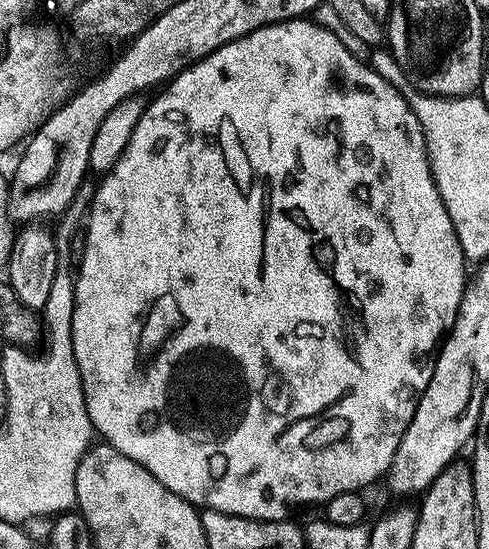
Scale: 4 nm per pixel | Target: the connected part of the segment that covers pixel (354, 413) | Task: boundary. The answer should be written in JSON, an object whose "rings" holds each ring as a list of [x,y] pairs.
{"rings":[[[311,17],[270,23],[269,26],[257,29],[245,37],[237,37],[237,41],[221,45],[201,61],[180,71],[160,91],[163,92],[155,100],[152,98],[148,102],[145,113],[141,121],[137,121],[133,137],[129,137],[129,145],[125,145],[119,160],[100,178],[103,180],[98,180],[91,210],[85,220],[83,258],[78,260],[75,275],[73,353],[77,357],[77,369],[81,373],[85,405],[92,428],[97,432],[98,438],[99,435],[103,438],[100,440],[106,446],[117,449],[125,457],[137,461],[137,465],[149,469],[149,473],[153,473],[153,477],[157,477],[157,481],[161,481],[165,489],[177,493],[177,497],[189,501],[197,509],[240,515],[246,519],[286,520],[290,516],[287,514],[294,507],[303,507],[306,503],[325,505],[330,499],[337,497],[337,493],[362,492],[363,487],[377,482],[382,475],[384,478],[390,472],[391,462],[397,453],[397,445],[401,445],[401,437],[413,421],[417,401],[421,393],[425,393],[429,377],[433,377],[435,354],[447,332],[451,330],[457,317],[457,309],[463,300],[463,291],[469,282],[468,260],[463,258],[461,241],[457,241],[453,221],[449,221],[449,213],[433,181],[433,173],[427,160],[427,142],[423,136],[423,126],[417,121],[413,109],[407,104],[407,95],[400,88],[389,85],[385,77],[378,75],[360,56],[349,53],[349,49],[341,45],[335,34]]]}

